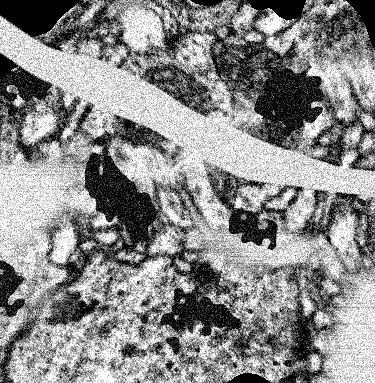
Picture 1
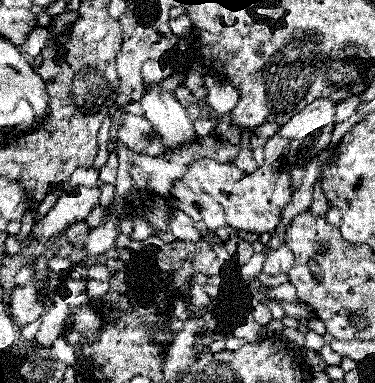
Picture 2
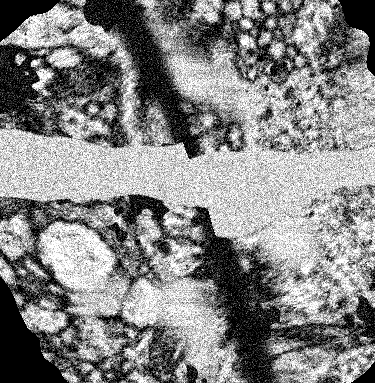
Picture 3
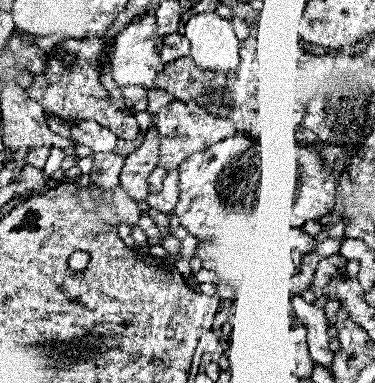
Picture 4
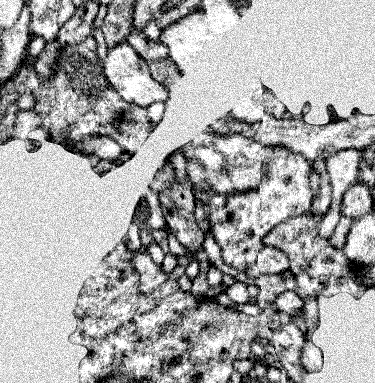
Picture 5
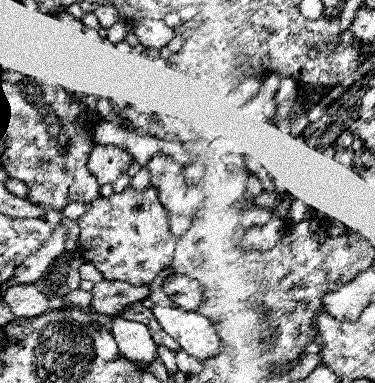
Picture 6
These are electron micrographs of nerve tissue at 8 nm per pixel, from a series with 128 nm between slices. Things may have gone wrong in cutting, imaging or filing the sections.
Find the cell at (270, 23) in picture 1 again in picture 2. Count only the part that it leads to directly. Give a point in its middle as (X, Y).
(311, 121)

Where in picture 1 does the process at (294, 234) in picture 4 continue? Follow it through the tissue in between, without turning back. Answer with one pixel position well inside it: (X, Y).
(278, 204)

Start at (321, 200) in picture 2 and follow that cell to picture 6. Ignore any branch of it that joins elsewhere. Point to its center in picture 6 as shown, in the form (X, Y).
(21, 207)

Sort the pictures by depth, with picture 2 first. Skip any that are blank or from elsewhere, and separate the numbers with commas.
2, 6, 3, 5, 4, 1

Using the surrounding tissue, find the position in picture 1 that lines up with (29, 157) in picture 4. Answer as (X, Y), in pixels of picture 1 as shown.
(32, 268)

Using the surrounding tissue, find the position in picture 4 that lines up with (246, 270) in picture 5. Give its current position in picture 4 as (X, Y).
(206, 237)

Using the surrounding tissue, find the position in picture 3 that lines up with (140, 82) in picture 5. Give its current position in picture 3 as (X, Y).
(141, 306)

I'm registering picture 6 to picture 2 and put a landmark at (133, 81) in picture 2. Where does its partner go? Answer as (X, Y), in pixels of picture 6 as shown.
(211, 344)

